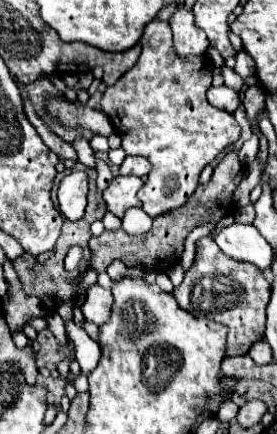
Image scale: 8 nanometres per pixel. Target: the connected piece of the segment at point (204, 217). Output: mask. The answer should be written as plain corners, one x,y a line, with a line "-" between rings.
238,149
226,153
226,157
216,165
214,175
210,179
208,185
198,185
198,189
194,191
194,195
190,195
188,203
178,207
178,211
168,211
166,215
158,215
154,217
154,225
152,229
142,237
134,237
124,233
122,229
118,231
104,231
98,237
90,239
90,263
88,269
94,269
96,273
106,271
106,267
112,261
122,261
128,267
144,267
150,271
166,271
170,269
174,263
180,261
180,255
184,251
184,239
188,237
188,233
206,221
220,221
226,215
234,215
234,201
232,201
232,193
238,187
240,179
244,173
244,165
238,159

